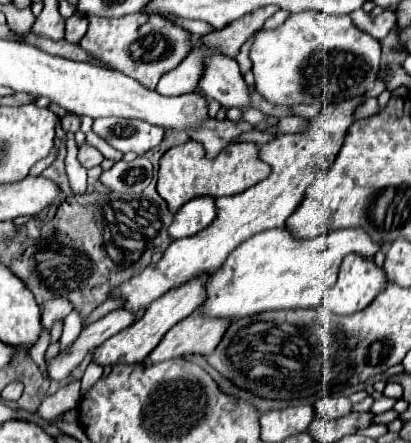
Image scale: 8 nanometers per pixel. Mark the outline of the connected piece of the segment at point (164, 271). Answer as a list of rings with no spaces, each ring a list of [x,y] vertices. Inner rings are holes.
[[[360,96],[354,100],[344,100],[340,104],[324,104],[320,114],[308,122],[306,130],[296,132],[296,134],[276,136],[270,142],[266,142],[264,146],[260,146],[258,158],[262,162],[270,164],[272,172],[262,182],[258,182],[256,186],[248,188],[242,194],[216,198],[218,214],[206,230],[202,230],[190,238],[172,242],[158,264],[150,264],[146,270],[142,270],[142,274],[134,276],[128,282],[114,288],[110,292],[110,296],[122,296],[126,300],[124,308],[138,312],[142,306],[150,306],[152,300],[156,300],[162,294],[166,294],[168,290],[188,282],[190,278],[200,276],[200,274],[214,274],[214,270],[218,270],[218,266],[222,266],[222,262],[228,258],[228,254],[240,242],[248,240],[250,236],[254,236],[262,230],[268,230],[268,228],[286,226],[288,216],[302,202],[304,190],[314,182],[318,170],[324,170],[326,166],[330,166],[330,162],[334,162],[334,158],[338,156],[338,150],[342,148],[346,130],[354,124],[354,112],[364,104],[364,100],[366,98]]]

